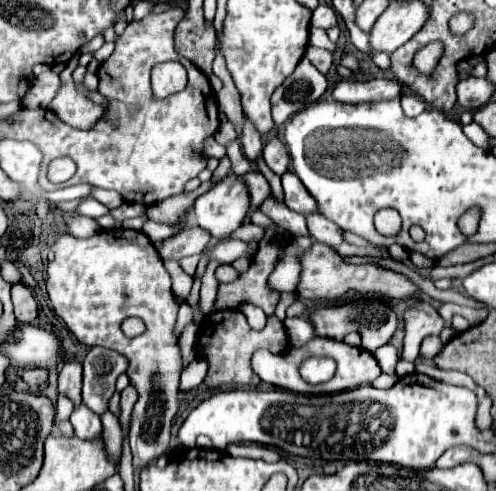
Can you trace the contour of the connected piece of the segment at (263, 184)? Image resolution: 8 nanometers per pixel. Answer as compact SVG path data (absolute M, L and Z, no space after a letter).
M251 170L249 174L243 176L243 180L247 180L249 184L249 192L251 192L251 206L259 208L269 196L271 196L271 186L265 180L265 176L259 170Z

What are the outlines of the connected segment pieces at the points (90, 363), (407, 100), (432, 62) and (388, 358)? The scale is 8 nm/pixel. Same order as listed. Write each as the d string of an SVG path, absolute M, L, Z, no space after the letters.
M103 346L91 348L83 362L83 404L95 414L109 410L109 400L115 392L115 380L127 370L127 358Z
M405 94L405 96L401 98L401 108L403 108L405 116L415 118L415 116L419 116L419 114L425 110L425 104L423 104L423 100L421 100L419 96L415 96L415 94Z
M431 42L431 44L423 46L423 48L415 54L415 58L413 58L413 68L415 68L417 72L421 72L421 74L431 76L433 70L435 70L435 66L437 66L437 62L439 62L439 58L441 58L441 54L443 54L443 42Z
M383 346L383 348L379 348L379 350L375 352L375 358L377 358L377 362L379 362L379 366L381 366L383 372L395 374L395 364L397 364L399 356L397 356L397 350L395 350L393 346Z

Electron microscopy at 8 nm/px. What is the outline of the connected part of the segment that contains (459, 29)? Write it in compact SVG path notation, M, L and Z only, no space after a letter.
M459 14L459 16L455 16L453 20L450 20L449 26L453 32L463 34L463 32L467 32L471 28L471 22L473 22L471 14Z

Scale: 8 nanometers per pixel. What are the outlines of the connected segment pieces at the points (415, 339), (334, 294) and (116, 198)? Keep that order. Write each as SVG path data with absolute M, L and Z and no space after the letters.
M415 302L402 317L405 337L401 358L414 362L419 354L419 344L425 336L437 336L445 328L439 312L427 302Z
M319 242L311 244L311 248L301 252L297 258L301 264L301 274L295 294L307 300L335 300L343 296L347 290L355 290L361 294L379 294L385 298L407 298L419 294L419 288L407 276L397 274L393 270L377 268L375 264L349 266L343 262L343 258L339 258L339 254L327 250L327 246L319 246Z
M97 188L93 192L93 198L99 200L101 204L105 204L107 208L117 208L123 204L123 196L119 192L113 192L113 190L103 190L103 188Z

